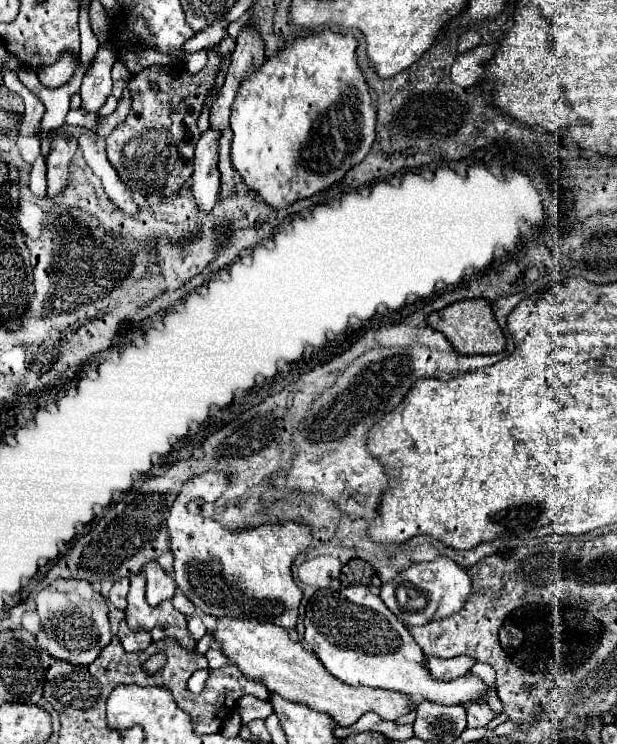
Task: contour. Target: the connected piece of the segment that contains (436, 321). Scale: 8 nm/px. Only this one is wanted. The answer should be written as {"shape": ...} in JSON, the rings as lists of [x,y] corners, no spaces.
{"shape":[[[467,299],[447,305],[427,317],[427,325],[435,331],[447,335],[453,349],[461,355],[487,355],[487,353],[501,353],[505,347],[505,335],[499,323],[493,317],[491,305],[485,299]]]}

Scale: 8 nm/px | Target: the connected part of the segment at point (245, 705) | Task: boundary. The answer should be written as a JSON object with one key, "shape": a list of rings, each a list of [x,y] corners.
{"shape":[[[245,695],[238,701],[238,712],[242,723],[246,725],[255,719],[265,720],[273,713],[273,708],[268,701],[261,701],[252,695]]]}

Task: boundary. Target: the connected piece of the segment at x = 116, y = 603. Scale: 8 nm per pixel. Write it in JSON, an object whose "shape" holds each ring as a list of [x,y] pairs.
{"shape":[[[119,579],[111,591],[109,591],[109,603],[111,607],[115,609],[125,609],[127,607],[127,601],[125,601],[125,595],[127,595],[127,589],[129,589],[129,579]]]}

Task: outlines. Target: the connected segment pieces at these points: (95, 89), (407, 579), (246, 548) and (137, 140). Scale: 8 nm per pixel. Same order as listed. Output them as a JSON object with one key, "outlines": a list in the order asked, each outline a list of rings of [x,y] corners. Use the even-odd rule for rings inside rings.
{"outlines":[[[[103,43],[89,67],[89,71],[83,77],[81,85],[81,99],[83,99],[83,109],[99,113],[99,109],[105,105],[113,81],[111,81],[111,65],[117,61],[117,55],[109,43]]],[[[439,555],[433,561],[413,563],[409,569],[401,571],[395,579],[391,579],[381,587],[379,597],[397,615],[397,619],[401,617],[405,625],[425,625],[431,619],[443,619],[457,613],[467,601],[469,593],[471,581],[467,571],[461,569],[453,559]],[[399,591],[403,591],[405,597],[397,597]]],[[[205,473],[183,485],[183,491],[167,519],[171,551],[175,557],[173,579],[183,595],[207,615],[211,615],[211,605],[243,605],[245,609],[253,609],[257,615],[263,615],[267,621],[293,631],[303,593],[291,577],[291,565],[295,557],[311,545],[311,531],[295,521],[285,521],[231,533],[221,523],[187,511],[185,505],[189,501],[215,501],[227,485],[229,481],[223,473]]],[[[217,49],[207,51],[207,57],[207,65],[197,75],[189,73],[183,63],[177,67],[151,65],[137,73],[127,85],[131,93],[131,111],[107,137],[107,157],[117,169],[121,181],[127,187],[137,189],[141,195],[171,195],[183,191],[191,183],[193,151],[201,137],[197,119],[221,67]],[[141,163],[143,173],[139,173]]]]}

